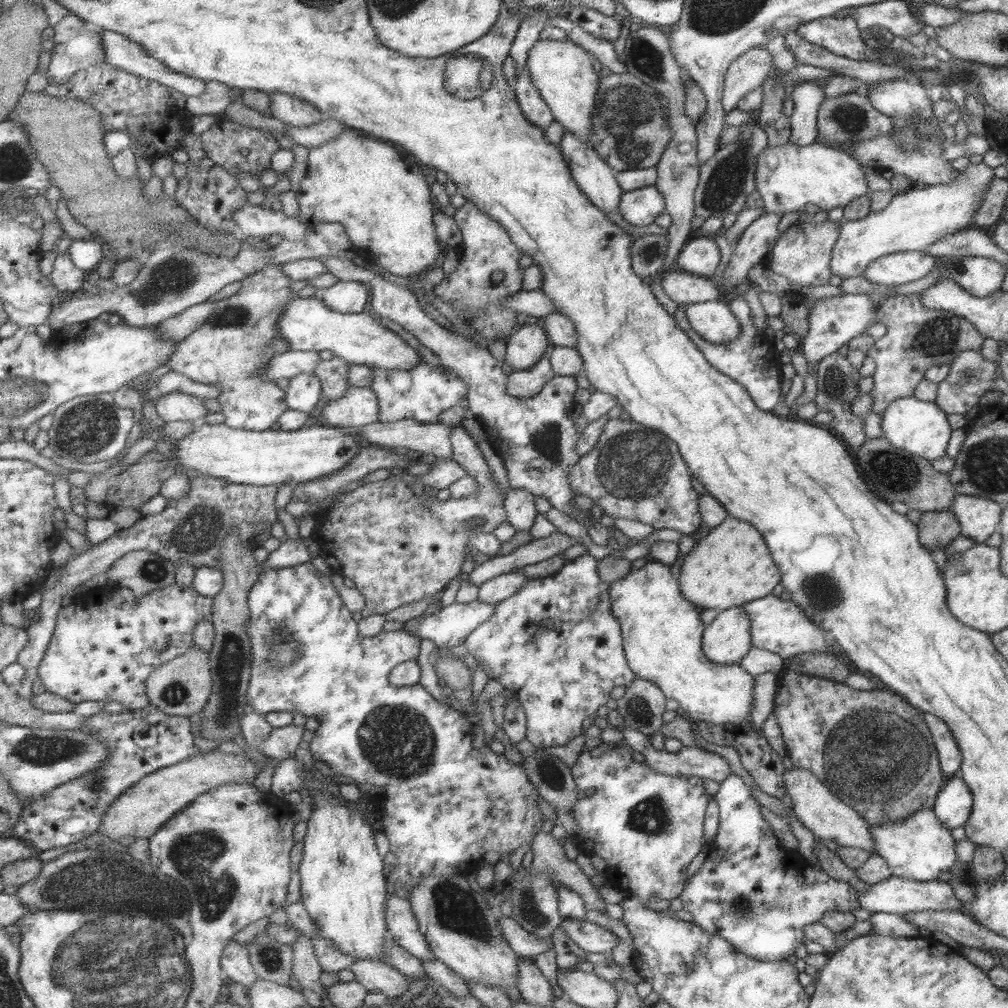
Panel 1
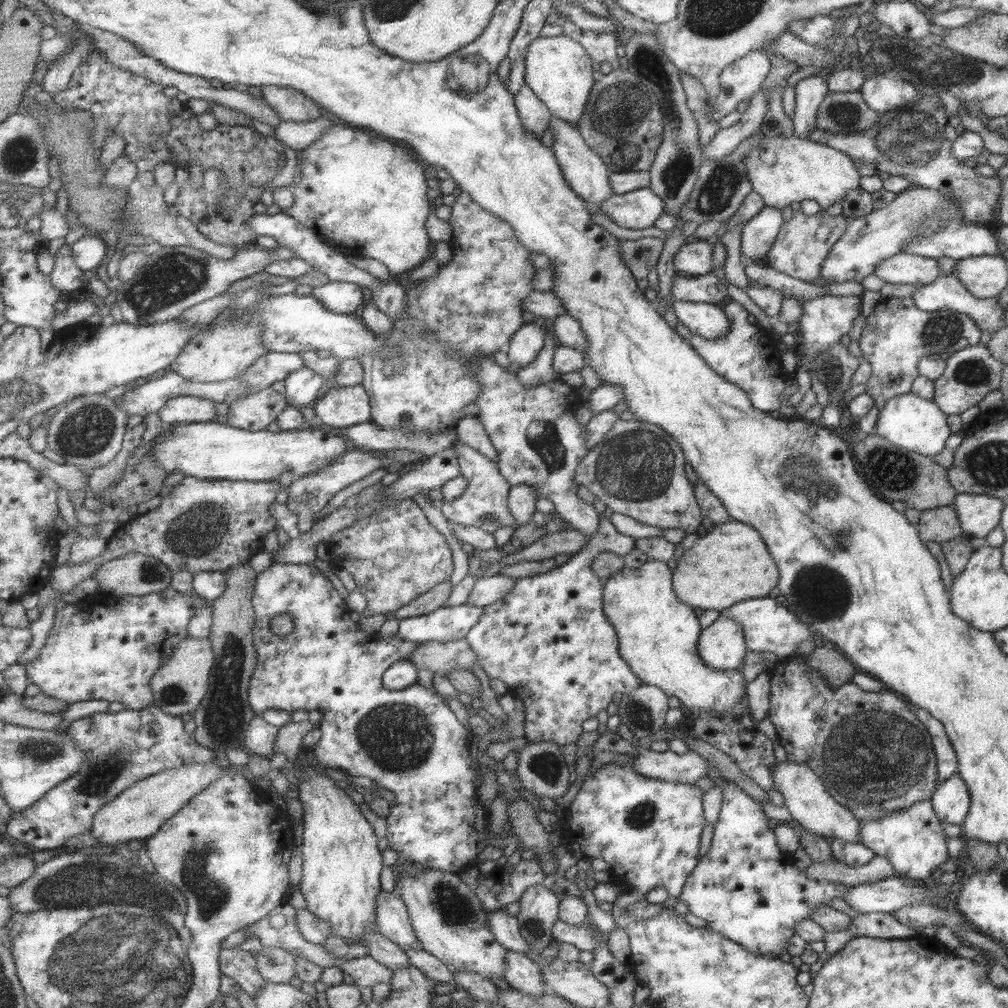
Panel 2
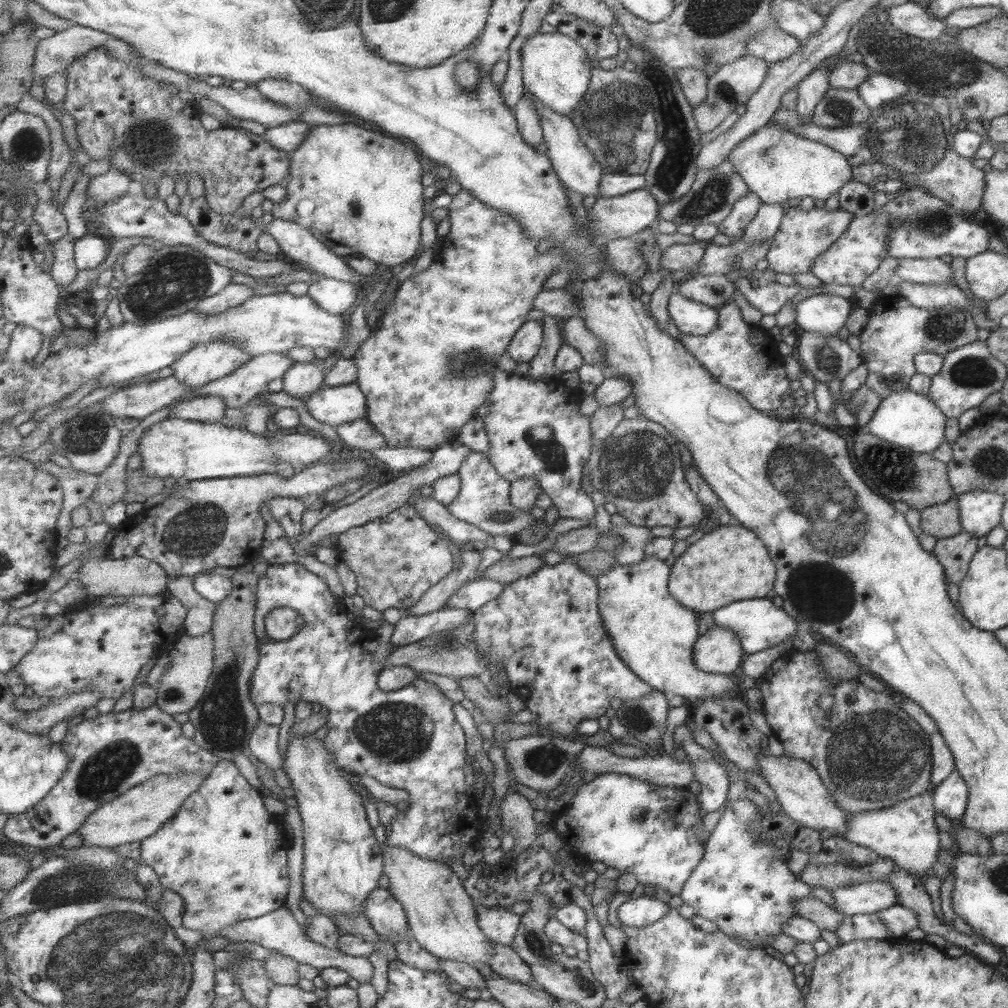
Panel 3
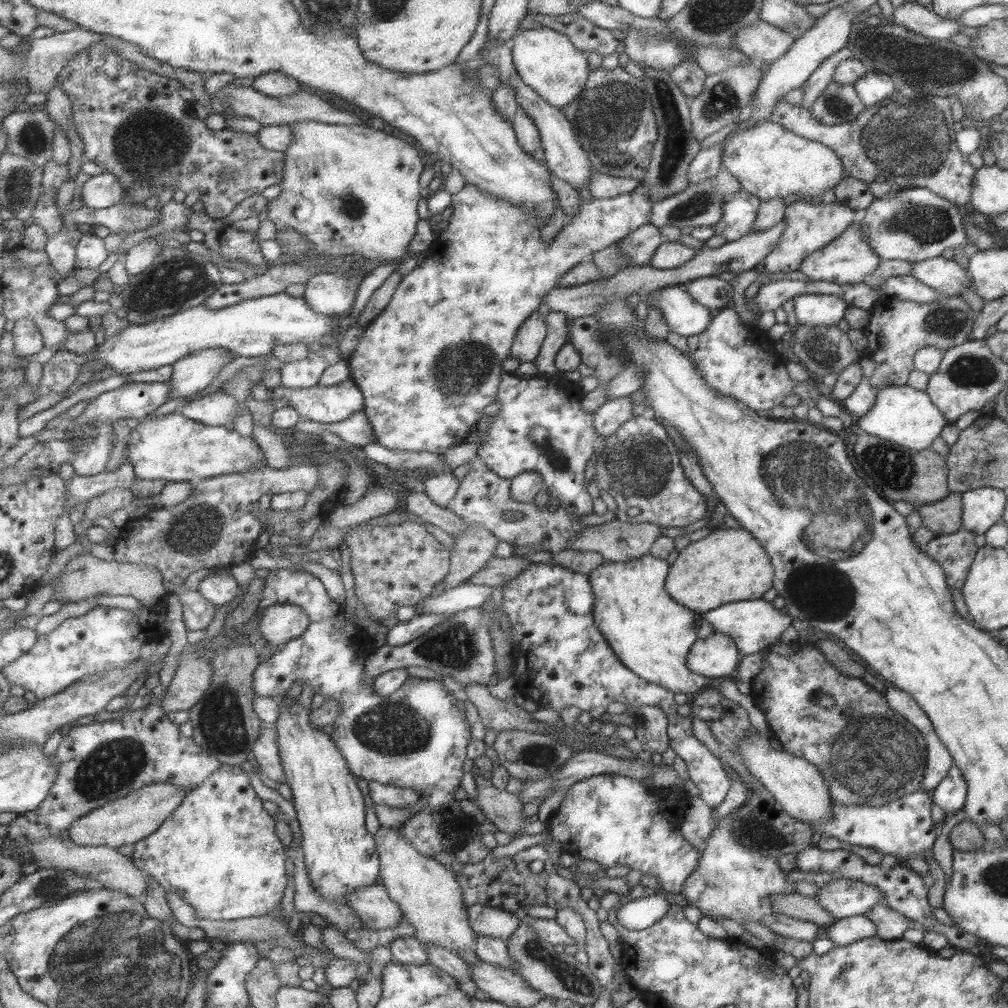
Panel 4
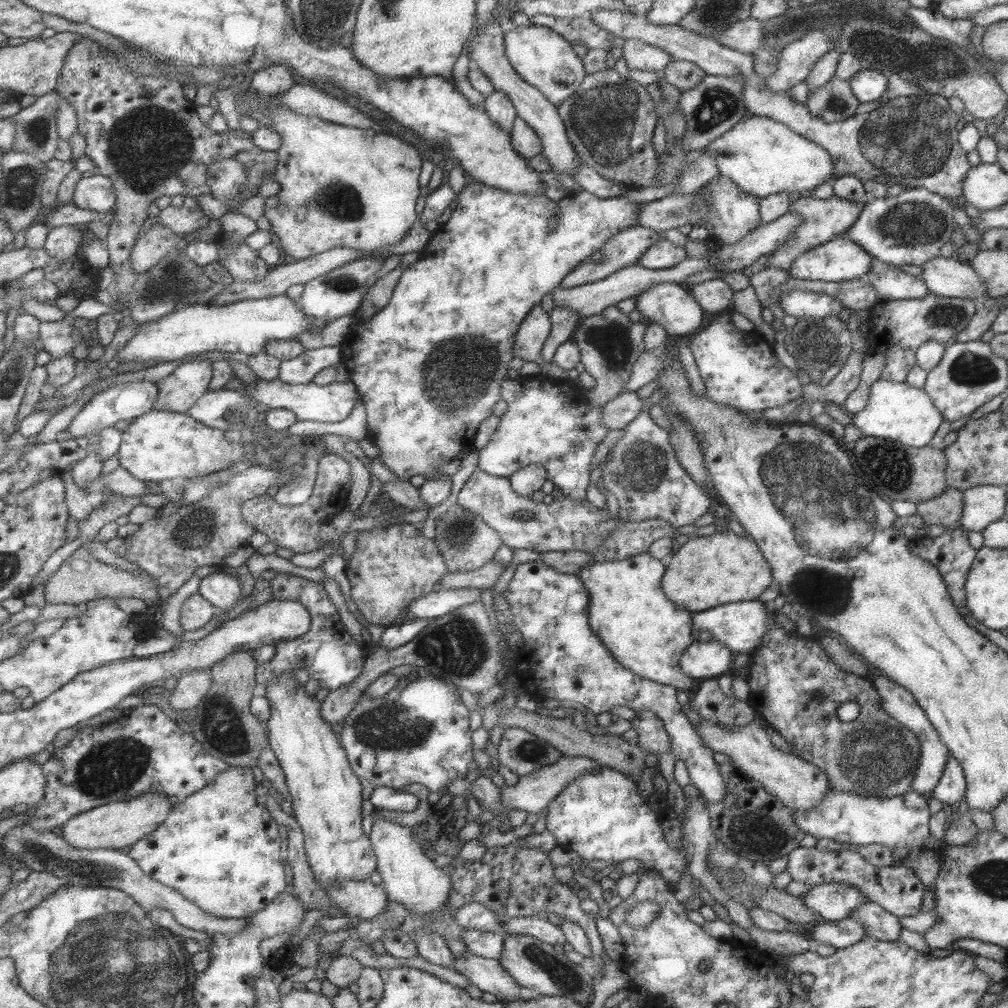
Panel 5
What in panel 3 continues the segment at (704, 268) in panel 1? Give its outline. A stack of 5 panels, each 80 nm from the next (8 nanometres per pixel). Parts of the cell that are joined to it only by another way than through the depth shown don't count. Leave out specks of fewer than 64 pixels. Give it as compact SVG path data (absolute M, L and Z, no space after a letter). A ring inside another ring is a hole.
M695 241L691 244L671 244L660 250L660 269L667 271L693 270L699 262L706 242Z

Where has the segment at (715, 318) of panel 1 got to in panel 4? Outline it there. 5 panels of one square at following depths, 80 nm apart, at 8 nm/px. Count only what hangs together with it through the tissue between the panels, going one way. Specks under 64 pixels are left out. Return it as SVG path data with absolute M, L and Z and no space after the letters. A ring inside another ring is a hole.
M669 285L654 293L651 293L646 298L646 304L654 306L663 316L663 320L669 329L669 332L674 332L679 334L679 336L688 337L694 334L699 334L705 330L705 327L710 322L709 309L705 308L703 305L695 302L683 285Z

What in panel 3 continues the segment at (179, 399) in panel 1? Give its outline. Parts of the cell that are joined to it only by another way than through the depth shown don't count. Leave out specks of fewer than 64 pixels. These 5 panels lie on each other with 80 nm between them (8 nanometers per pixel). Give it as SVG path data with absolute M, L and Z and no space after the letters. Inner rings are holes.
M198 396L188 401L176 402L170 409L168 416L209 424L220 423L225 418L228 407L223 397Z

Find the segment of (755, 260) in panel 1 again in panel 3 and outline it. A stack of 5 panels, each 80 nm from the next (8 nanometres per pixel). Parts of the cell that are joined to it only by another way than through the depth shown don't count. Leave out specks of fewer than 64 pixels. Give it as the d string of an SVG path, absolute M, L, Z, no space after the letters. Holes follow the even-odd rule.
M761 203L751 222L745 227L741 239L746 243L758 243L772 237L783 216L781 204Z

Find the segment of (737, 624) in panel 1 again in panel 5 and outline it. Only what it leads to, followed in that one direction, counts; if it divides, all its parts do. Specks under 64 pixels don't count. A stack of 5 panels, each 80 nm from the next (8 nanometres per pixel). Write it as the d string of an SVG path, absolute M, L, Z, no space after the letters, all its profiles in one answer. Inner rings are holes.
M693 641L678 660L679 668L689 678L716 678L732 670L734 653L720 642Z

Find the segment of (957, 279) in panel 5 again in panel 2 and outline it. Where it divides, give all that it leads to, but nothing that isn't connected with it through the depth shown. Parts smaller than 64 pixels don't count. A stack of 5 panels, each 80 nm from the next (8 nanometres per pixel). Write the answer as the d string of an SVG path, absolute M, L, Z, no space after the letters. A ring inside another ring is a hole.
M899 252L882 260L875 271L887 286L890 284L931 284L939 278L939 266L934 258Z

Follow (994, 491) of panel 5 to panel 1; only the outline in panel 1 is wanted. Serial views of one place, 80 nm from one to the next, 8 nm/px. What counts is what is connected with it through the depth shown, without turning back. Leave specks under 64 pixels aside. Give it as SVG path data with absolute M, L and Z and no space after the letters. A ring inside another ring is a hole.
M956 494L949 512L953 513L960 526L960 535L965 536L976 544L985 543L987 538L998 529L1002 507L987 498L979 498L965 494Z

